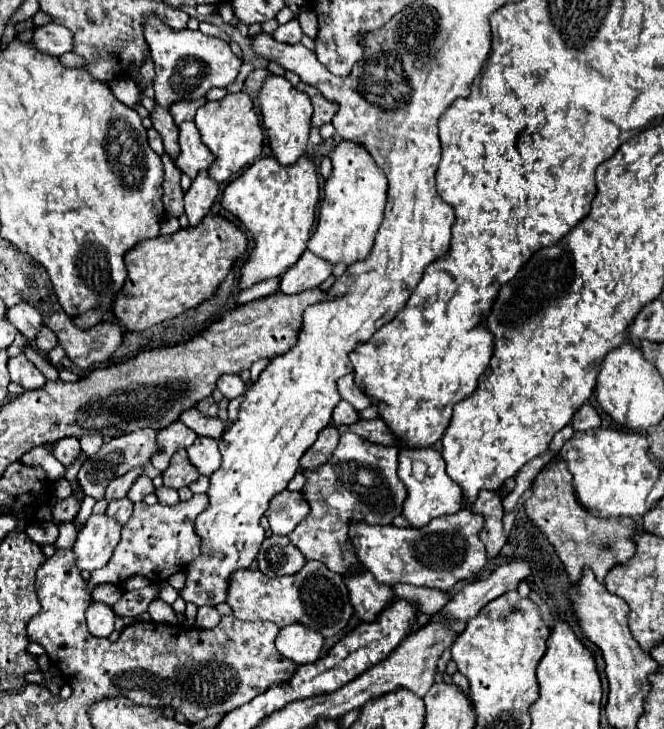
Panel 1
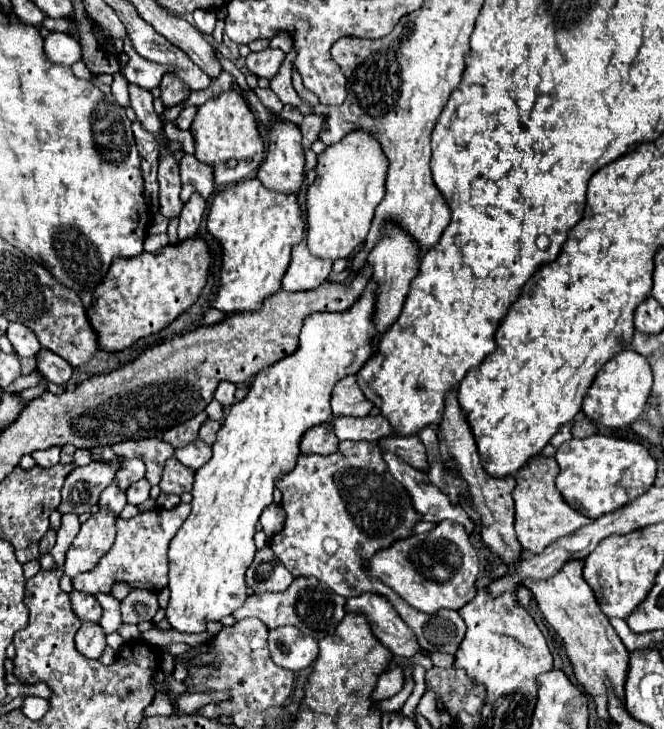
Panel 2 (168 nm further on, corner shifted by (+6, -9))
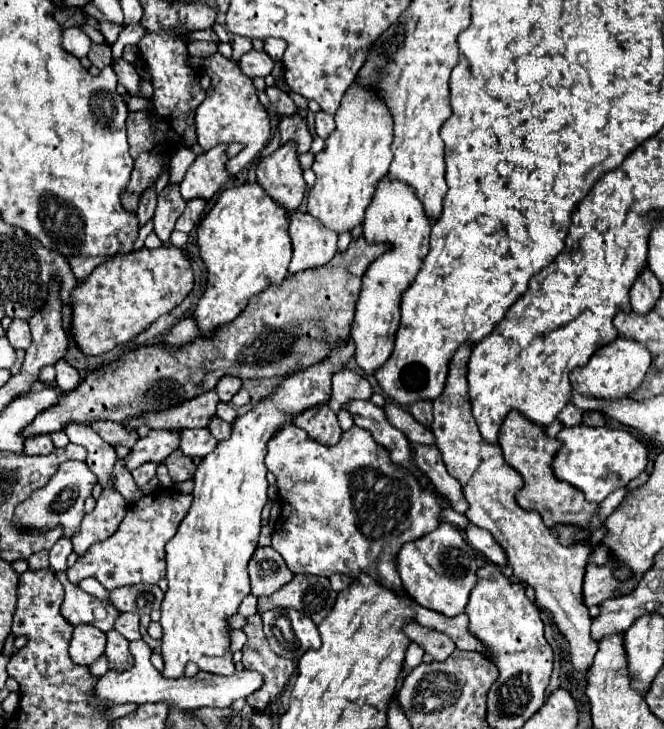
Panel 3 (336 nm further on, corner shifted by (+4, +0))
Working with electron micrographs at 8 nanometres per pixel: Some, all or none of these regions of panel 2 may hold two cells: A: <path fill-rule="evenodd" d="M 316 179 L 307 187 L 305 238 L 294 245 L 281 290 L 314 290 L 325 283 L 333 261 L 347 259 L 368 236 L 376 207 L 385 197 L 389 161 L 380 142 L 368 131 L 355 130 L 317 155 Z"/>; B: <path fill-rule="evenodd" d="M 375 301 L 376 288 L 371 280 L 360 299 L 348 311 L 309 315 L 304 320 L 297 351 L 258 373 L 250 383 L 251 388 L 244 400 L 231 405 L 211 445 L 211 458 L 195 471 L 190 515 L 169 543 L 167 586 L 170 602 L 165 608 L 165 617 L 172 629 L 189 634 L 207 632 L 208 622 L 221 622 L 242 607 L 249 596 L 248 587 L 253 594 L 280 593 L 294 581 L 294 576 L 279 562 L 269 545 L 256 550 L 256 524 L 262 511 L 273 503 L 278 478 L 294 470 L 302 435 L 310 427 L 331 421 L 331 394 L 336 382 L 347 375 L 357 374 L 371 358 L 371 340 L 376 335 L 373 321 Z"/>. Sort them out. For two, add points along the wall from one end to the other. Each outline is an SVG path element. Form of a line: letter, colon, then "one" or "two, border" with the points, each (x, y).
A: two, border (304, 240), (312, 254), (321, 258), (329, 258), (332, 261)
B: two, border (257, 551), (244, 573), (247, 587)

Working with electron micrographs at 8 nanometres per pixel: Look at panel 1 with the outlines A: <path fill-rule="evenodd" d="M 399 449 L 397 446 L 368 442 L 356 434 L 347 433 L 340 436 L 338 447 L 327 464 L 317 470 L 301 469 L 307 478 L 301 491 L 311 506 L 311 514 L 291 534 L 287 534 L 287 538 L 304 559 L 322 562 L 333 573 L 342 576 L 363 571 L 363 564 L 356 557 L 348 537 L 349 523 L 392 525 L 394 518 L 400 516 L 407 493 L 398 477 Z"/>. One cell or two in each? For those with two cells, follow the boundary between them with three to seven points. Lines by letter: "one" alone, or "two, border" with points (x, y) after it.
A: one

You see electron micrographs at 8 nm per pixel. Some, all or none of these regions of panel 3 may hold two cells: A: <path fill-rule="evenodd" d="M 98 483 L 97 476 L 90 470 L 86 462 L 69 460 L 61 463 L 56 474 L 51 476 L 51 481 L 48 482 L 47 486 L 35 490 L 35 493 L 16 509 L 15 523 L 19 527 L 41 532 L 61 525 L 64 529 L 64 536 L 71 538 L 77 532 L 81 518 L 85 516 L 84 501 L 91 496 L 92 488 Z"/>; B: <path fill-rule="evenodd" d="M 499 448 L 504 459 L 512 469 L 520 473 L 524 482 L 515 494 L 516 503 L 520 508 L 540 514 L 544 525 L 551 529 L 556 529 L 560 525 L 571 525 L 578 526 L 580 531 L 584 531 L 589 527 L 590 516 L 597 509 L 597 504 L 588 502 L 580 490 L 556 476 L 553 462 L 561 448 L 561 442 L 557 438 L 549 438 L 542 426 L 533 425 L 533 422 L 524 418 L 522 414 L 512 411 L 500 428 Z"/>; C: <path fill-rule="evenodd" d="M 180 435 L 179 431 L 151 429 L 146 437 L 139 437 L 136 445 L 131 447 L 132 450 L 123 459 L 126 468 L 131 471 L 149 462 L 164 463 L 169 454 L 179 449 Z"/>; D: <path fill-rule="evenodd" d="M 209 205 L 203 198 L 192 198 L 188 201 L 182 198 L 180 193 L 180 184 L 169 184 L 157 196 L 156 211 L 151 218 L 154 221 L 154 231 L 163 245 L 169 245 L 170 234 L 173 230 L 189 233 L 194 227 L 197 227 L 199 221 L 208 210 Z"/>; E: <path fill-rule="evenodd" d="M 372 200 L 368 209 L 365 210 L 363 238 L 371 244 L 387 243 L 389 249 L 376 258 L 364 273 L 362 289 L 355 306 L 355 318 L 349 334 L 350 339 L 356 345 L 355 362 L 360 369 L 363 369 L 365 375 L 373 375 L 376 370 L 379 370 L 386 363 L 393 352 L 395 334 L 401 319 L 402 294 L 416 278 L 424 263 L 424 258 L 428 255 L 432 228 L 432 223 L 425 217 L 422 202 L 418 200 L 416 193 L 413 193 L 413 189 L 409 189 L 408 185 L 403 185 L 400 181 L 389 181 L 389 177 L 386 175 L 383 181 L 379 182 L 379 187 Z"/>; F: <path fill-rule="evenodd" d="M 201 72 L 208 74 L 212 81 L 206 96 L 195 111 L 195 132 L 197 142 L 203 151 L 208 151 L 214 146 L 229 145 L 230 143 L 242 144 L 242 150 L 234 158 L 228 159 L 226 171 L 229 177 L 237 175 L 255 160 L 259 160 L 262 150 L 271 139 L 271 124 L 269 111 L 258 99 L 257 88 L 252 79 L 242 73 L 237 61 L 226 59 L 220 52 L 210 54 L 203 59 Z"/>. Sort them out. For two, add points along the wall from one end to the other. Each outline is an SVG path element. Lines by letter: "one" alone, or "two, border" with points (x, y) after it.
A: one
B: one
C: one
D: two, border (186, 201), (184, 209), (175, 222), (175, 229)
E: one
F: one

